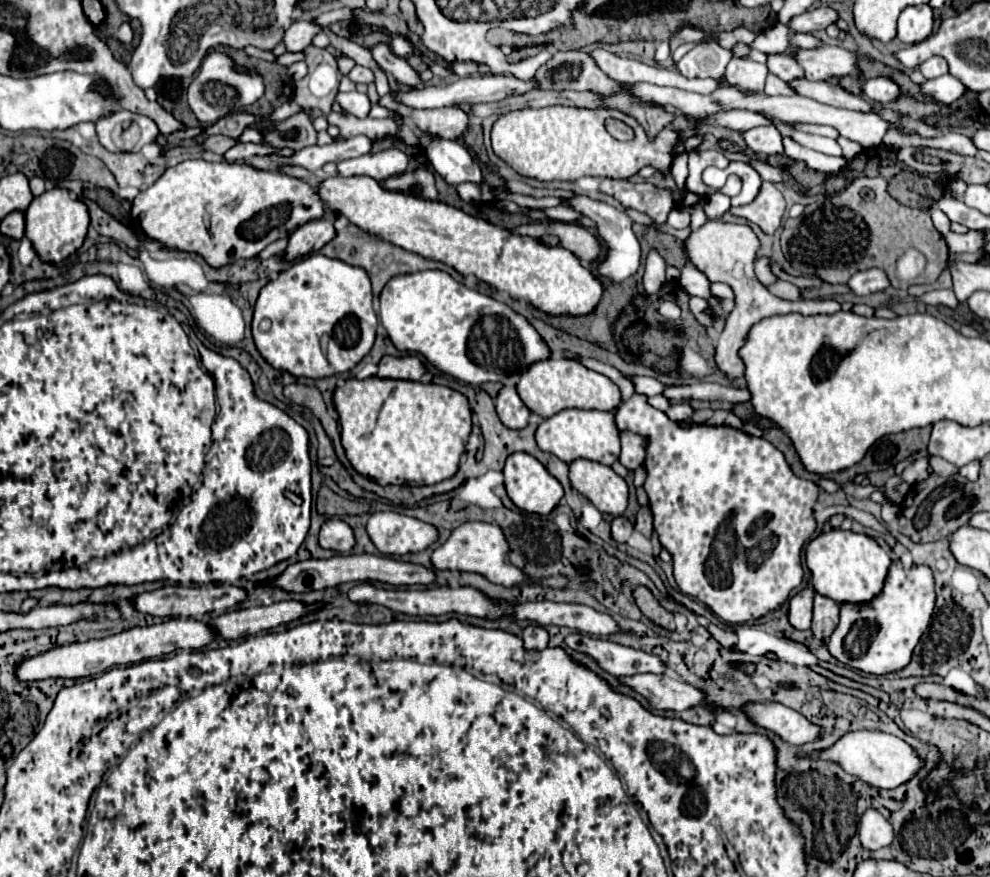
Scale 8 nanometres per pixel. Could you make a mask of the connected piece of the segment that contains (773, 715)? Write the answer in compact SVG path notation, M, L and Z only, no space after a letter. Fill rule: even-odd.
M746 703L742 705L742 711L756 727L772 731L776 737L794 747L816 741L820 735L818 725L780 703Z

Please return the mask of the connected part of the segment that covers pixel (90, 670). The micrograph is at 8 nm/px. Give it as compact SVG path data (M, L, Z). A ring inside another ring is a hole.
M174 617L160 625L150 627L134 627L122 631L118 635L110 635L106 639L90 639L84 643L72 643L64 647L54 647L34 659L24 659L18 665L18 679L20 681L36 681L36 679L50 679L50 677L64 677L64 679L80 679L80 677L94 677L104 673L114 665L128 665L140 663L146 659L154 659L160 655L174 653L176 649L200 649L214 639L214 631L202 621Z

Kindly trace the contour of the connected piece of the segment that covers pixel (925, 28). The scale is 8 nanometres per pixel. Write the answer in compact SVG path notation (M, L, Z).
M910 5L898 17L898 39L902 43L924 41L934 29L934 15L930 5Z

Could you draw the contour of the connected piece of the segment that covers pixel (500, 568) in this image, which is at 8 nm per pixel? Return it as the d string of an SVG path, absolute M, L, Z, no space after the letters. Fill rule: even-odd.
M474 521L474 523L464 523L458 529L454 529L452 535L450 535L450 539L432 553L432 563L434 563L436 569L474 571L474 573L482 573L492 583L514 587L518 583L524 583L526 581L526 575L522 571L518 571L518 567L514 567L506 559L508 551L510 551L508 541L506 541L502 529L496 523Z

